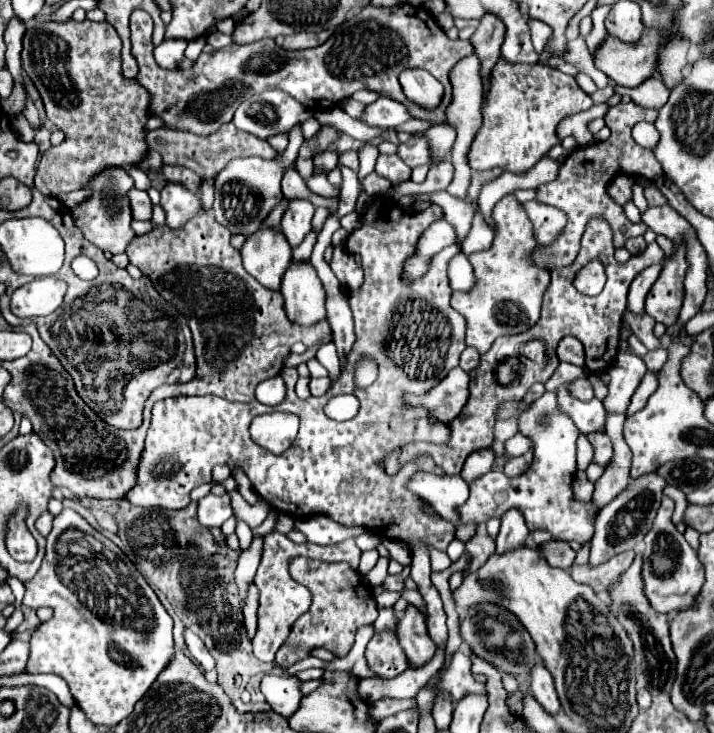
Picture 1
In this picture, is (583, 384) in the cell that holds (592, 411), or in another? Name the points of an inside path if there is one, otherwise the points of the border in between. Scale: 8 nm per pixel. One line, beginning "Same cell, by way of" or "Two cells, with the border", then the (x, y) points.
Two cells, with the border (567, 384), (567, 390), (569, 391), (569, 394), (573, 396), (573, 398), (579, 399), (580, 401), (588, 402), (595, 397)

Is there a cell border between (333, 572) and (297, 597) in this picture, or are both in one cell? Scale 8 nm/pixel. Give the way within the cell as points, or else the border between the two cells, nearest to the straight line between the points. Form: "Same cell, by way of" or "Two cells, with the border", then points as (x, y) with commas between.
Two cells, with the border (293, 625), (296, 619), (310, 608), (311, 593), (303, 585), (294, 581), (289, 570)

